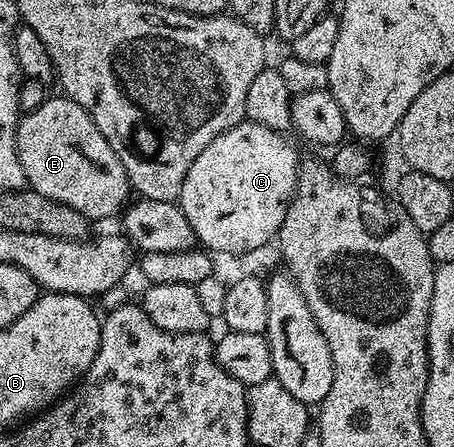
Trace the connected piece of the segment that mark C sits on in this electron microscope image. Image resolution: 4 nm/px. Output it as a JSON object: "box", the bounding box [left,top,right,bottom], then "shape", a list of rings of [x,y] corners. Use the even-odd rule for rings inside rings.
{"box":[179,122,299,256],"shape":[[[242,122],[219,134],[215,142],[207,142],[203,154],[191,162],[191,170],[187,170],[187,178],[183,178],[179,203],[187,222],[191,222],[191,230],[195,230],[198,241],[210,253],[226,252],[229,256],[237,256],[240,252],[253,252],[278,239],[289,201],[297,189],[299,171],[297,152],[289,138],[262,124]]]}

